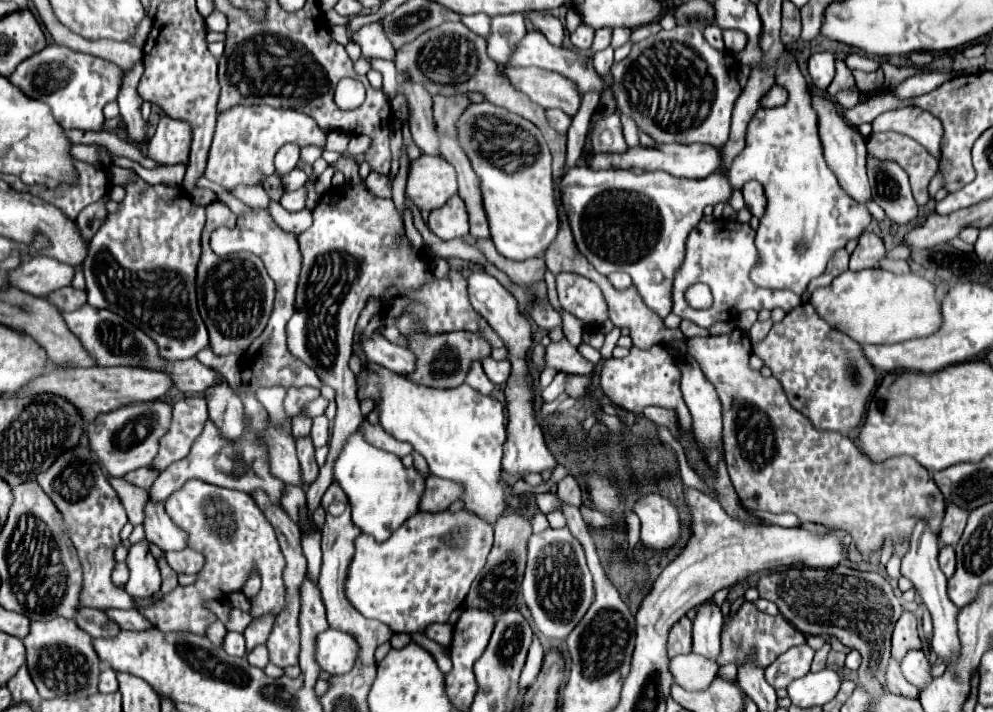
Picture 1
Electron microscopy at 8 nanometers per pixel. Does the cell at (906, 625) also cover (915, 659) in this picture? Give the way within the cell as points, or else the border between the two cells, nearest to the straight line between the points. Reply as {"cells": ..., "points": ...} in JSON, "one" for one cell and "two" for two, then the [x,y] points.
{"cells":"two","points":[[900,661],[906,656],[906,653],[909,650],[924,648]]}

